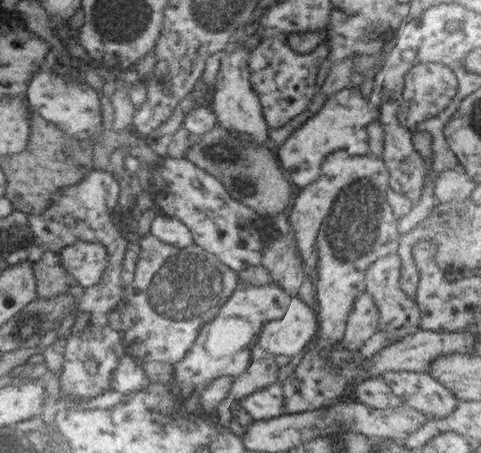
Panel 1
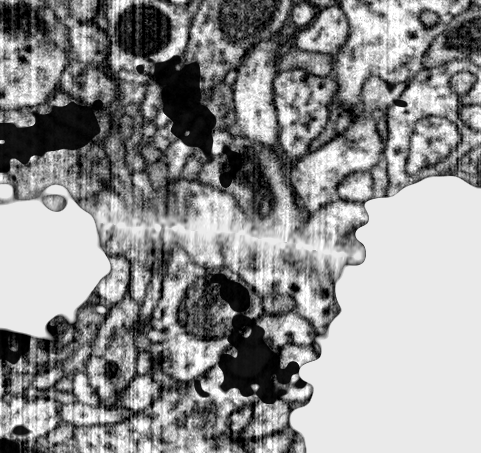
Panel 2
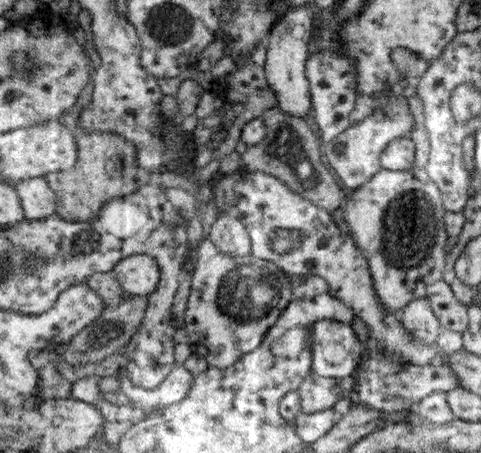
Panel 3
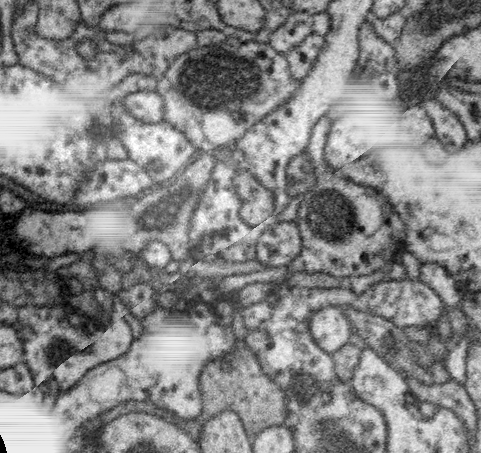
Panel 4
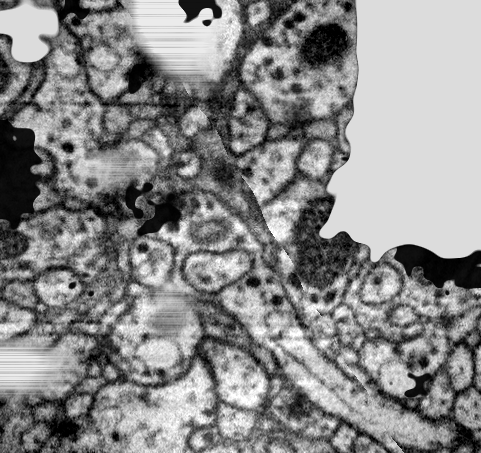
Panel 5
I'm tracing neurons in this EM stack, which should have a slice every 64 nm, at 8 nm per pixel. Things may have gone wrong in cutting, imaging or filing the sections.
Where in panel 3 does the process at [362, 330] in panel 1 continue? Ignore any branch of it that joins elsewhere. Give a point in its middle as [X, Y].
[418, 318]

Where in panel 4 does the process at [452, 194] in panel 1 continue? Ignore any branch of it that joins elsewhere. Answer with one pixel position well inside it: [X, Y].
[129, 17]

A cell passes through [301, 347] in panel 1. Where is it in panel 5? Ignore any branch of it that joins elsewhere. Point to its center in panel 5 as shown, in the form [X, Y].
[241, 381]

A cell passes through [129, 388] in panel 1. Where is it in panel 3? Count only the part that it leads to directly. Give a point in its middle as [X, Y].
[175, 388]

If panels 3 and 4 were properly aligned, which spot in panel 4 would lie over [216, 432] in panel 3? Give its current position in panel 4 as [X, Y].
[473, 225]

